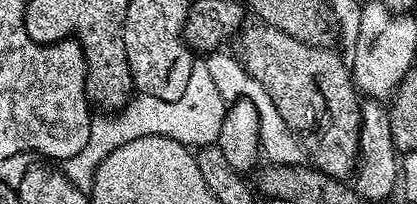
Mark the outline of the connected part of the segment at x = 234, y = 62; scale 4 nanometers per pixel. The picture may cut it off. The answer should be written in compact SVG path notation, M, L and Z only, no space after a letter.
M214 51L207 55L205 66L211 73L212 80L216 83L216 88L220 89L220 94L227 102L237 101L239 98L248 99L256 107L258 112L258 138L259 147L263 155L267 156L267 161L273 165L292 166L301 165L306 158L305 147L301 143L298 135L292 132L288 124L284 121L284 116L276 109L276 104L272 102L271 96L265 92L263 86L243 68L241 61L235 55L226 54L227 51Z

